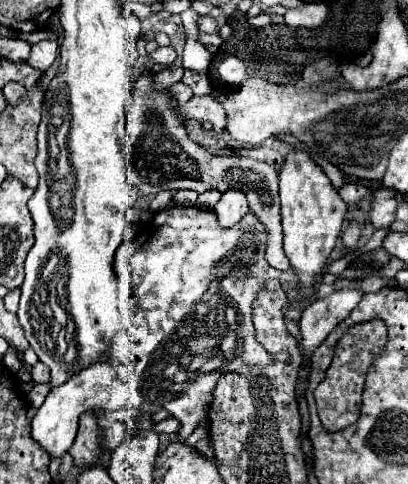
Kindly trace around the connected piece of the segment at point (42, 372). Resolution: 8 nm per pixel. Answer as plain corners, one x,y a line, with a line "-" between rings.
37,363
37,365
33,365
33,369
31,369
31,377
35,384
49,382
50,370
46,365
43,365
43,363

